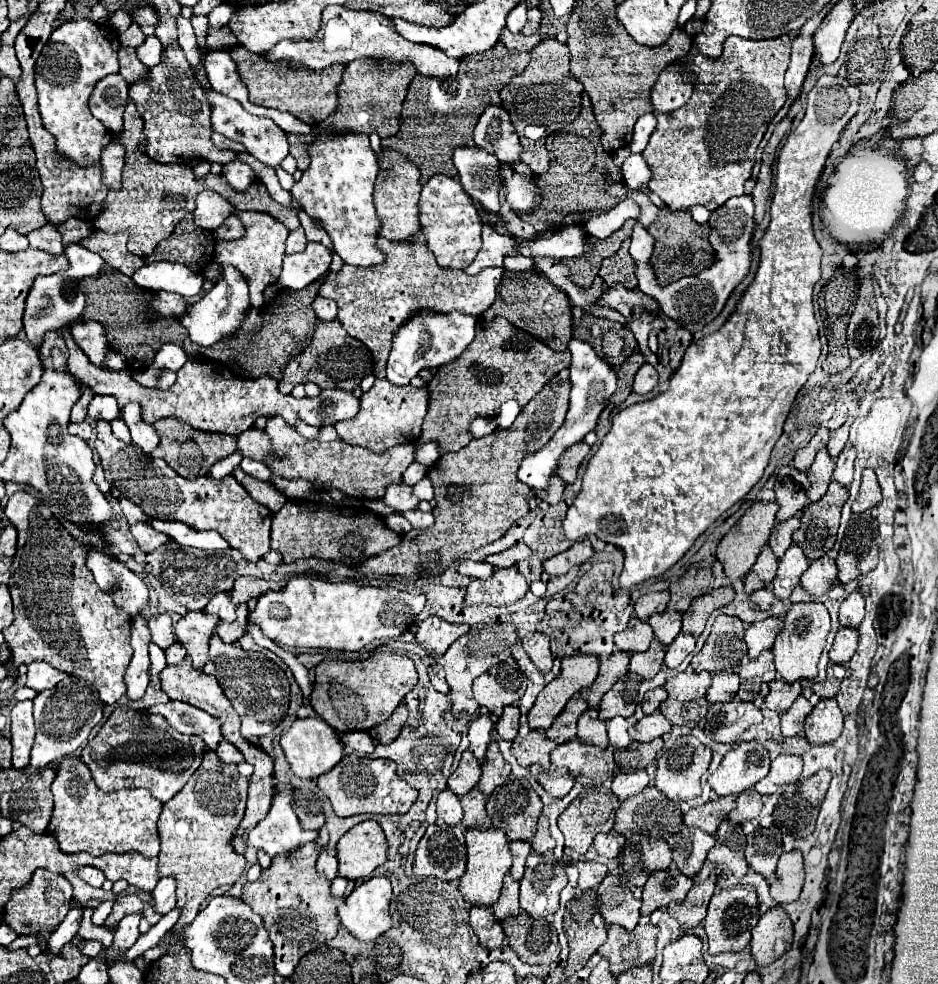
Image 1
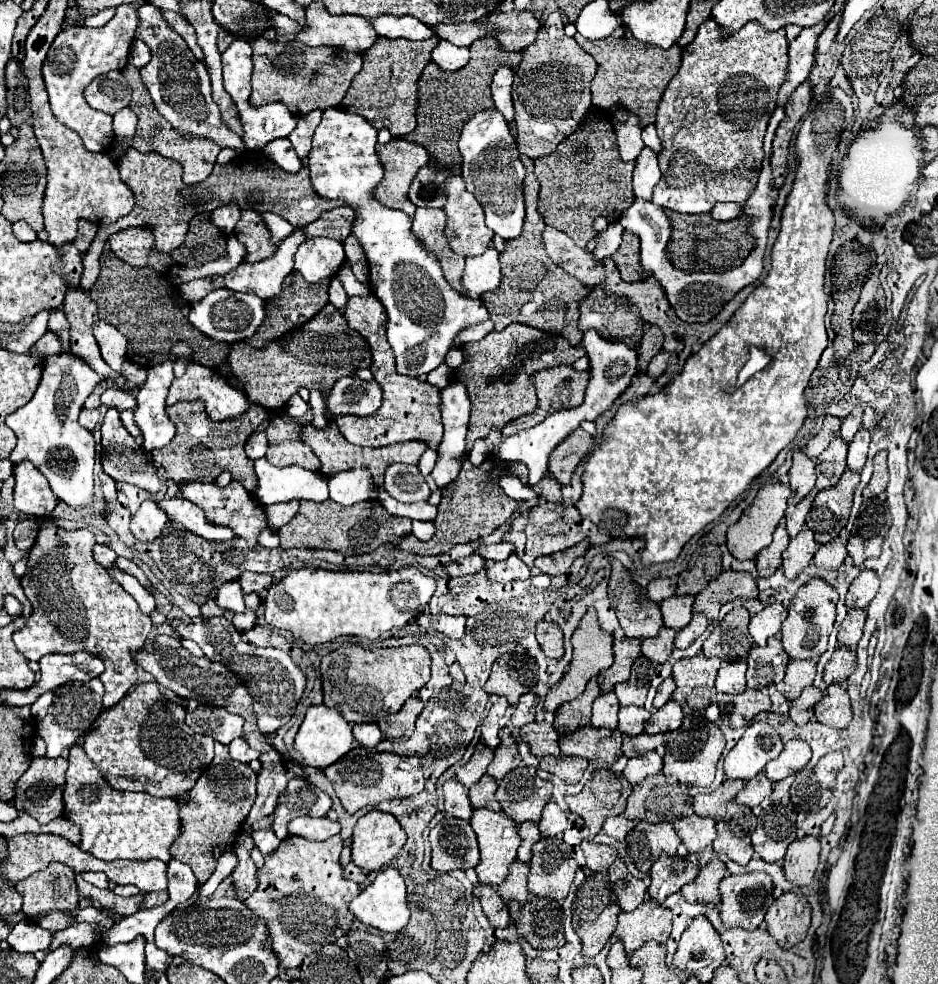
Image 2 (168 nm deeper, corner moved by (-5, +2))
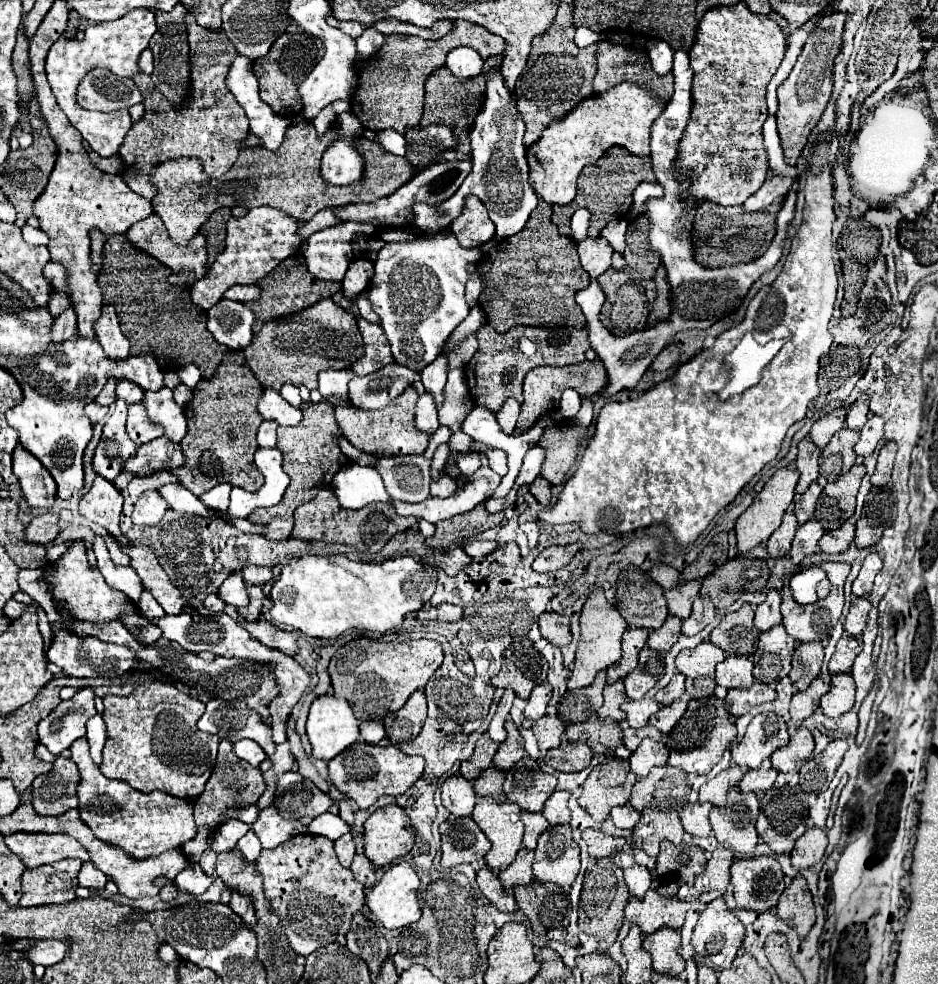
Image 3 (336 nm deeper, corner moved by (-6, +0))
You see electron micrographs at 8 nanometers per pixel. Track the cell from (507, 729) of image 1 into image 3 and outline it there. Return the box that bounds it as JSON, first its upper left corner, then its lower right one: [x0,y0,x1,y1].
[524,684,552,720]

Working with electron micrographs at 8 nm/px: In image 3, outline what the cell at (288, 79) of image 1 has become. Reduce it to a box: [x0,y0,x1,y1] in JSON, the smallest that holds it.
[254,34,324,116]

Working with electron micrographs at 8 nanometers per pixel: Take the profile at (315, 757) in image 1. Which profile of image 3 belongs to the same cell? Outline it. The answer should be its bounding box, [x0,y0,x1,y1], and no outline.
[308,694,360,760]

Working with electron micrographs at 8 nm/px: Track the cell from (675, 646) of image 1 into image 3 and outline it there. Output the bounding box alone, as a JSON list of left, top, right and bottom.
[682,596,716,636]

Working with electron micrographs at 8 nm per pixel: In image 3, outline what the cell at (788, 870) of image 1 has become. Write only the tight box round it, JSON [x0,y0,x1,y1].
[790,826,828,870]

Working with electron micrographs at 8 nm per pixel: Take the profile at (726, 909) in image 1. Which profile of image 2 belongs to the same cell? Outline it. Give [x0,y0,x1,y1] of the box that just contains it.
[719,872,773,928]

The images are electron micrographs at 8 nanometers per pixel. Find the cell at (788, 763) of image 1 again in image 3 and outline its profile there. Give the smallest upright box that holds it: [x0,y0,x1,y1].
[772,726,814,772]

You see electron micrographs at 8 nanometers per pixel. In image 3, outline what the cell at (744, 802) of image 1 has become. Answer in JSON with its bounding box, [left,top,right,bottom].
[738,758,778,796]

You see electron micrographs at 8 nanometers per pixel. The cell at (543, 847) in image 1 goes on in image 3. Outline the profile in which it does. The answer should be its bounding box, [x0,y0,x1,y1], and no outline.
[542,790,570,826]

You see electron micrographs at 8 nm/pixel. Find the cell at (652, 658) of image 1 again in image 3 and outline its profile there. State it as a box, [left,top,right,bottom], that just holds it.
[648,614,682,652]

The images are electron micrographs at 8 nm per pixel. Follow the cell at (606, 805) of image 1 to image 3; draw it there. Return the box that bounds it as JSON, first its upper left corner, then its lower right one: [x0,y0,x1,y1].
[578,756,636,822]

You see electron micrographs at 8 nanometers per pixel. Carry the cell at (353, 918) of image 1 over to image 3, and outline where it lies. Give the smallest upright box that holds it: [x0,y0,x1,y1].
[366,862,422,930]

